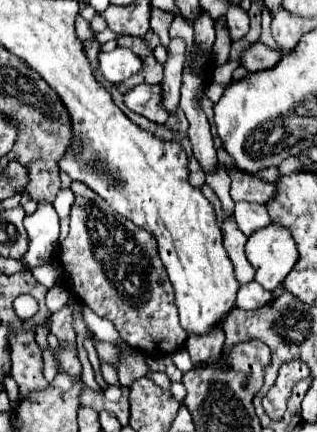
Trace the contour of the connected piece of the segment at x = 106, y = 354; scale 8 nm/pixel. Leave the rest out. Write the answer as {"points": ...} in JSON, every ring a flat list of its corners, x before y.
{"points":[[96,343,96,351,98,351,98,357,100,361,112,365,112,367,120,367,120,351,118,347,110,345,110,343]]}

